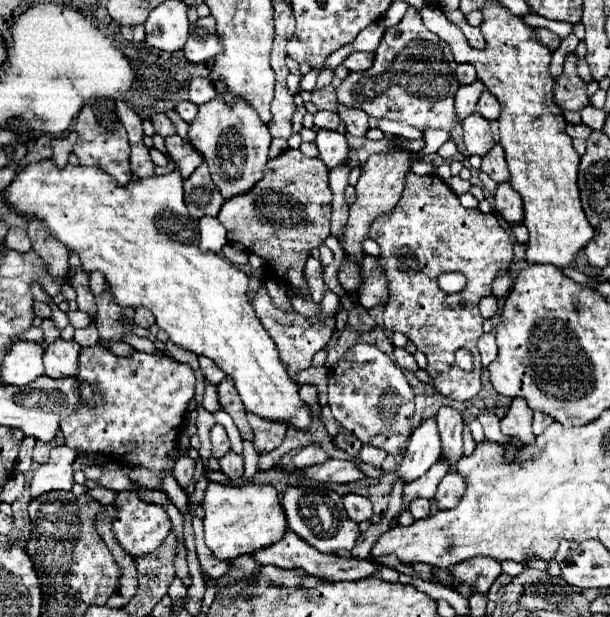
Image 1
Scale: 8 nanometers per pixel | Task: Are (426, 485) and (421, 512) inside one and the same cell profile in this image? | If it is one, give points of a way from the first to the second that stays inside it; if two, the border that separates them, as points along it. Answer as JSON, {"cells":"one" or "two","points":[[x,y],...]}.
{"cells":"two","points":[[409,511],[410,505],[412,505],[413,500],[416,500],[417,498],[433,500]]}

